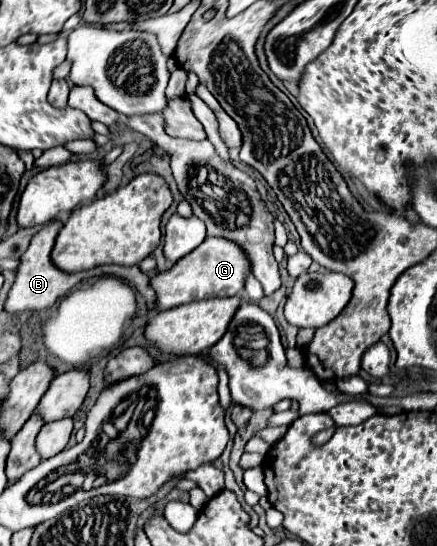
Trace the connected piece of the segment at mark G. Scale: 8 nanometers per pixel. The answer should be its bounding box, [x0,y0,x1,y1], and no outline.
[151,238,251,310]

